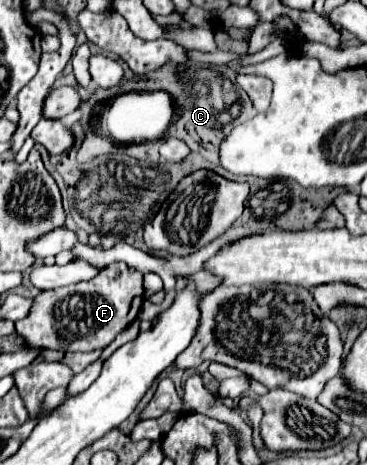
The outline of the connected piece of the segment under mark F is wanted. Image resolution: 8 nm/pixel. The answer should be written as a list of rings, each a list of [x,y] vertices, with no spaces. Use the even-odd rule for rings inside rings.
[[[112,263],[104,267],[92,281],[68,285],[54,291],[42,291],[36,297],[30,315],[22,321],[16,321],[16,331],[26,339],[30,347],[68,351],[104,349],[126,325],[130,325],[130,321],[138,317],[142,301],[142,275],[130,273],[126,263]]]

